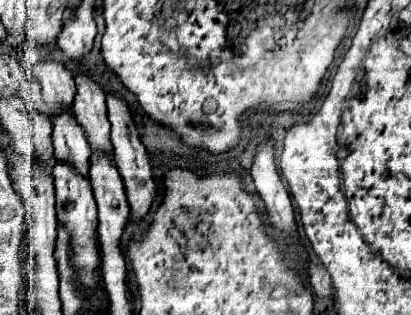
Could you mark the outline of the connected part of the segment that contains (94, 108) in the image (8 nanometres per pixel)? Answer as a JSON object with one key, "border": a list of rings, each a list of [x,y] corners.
{"border":[[[78,75],[76,77],[76,101],[74,101],[74,115],[80,125],[84,125],[86,141],[92,149],[100,149],[102,153],[112,153],[110,141],[110,125],[108,125],[108,109],[106,97],[98,83],[90,77]]]}

